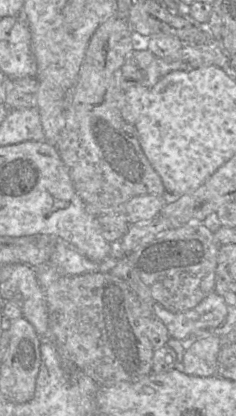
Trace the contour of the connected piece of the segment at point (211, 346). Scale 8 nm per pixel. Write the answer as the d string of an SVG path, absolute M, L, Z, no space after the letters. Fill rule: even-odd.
M205 337L194 339L185 350L180 365L175 370L180 370L187 375L209 377L217 374L217 357L220 350L220 337Z

